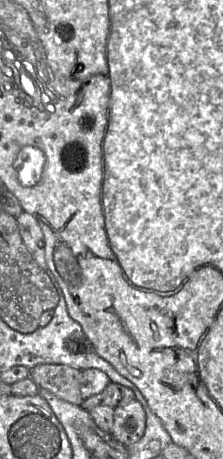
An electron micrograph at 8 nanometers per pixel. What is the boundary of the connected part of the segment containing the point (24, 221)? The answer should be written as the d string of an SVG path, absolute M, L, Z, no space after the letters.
M23 211L16 218L16 220L23 243L25 244L39 267L49 277L58 296L62 296L62 289L46 263L44 235L36 218L31 214Z

